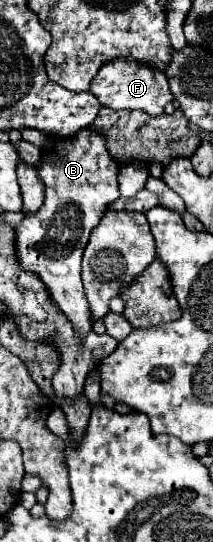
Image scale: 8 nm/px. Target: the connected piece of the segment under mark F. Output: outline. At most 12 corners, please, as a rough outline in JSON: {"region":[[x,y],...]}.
{"region":[[114,59],[92,79],[104,107],[162,115],[166,75]]}

